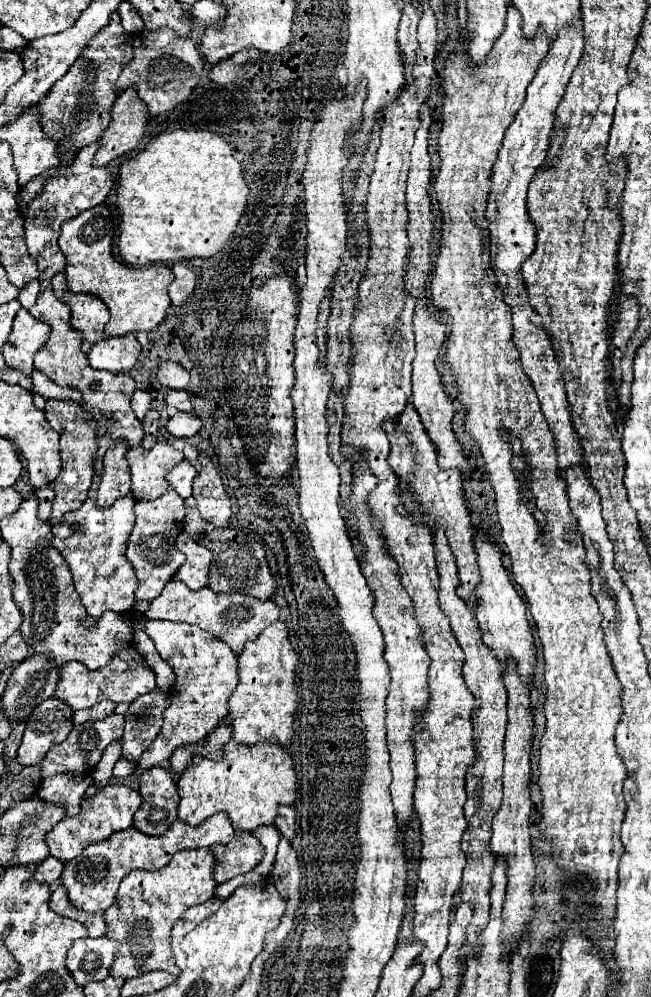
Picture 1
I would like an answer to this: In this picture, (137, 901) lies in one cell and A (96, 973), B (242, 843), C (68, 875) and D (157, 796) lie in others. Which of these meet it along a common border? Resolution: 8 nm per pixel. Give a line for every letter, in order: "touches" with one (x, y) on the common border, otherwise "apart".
A: touches (114, 953)
B: touches (213, 866)
C: touches (151, 871)
D: apart

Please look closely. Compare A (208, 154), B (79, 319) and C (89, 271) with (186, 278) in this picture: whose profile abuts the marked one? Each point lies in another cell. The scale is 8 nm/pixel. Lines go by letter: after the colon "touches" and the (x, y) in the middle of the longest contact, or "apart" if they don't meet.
A: touches (177, 261)
B: apart
C: touches (170, 284)

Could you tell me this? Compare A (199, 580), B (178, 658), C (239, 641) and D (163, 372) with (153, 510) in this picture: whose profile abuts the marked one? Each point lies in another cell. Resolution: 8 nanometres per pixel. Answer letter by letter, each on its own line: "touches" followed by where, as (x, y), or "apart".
A: touches (180, 552)
B: apart
C: touches (158, 595)
D: apart

